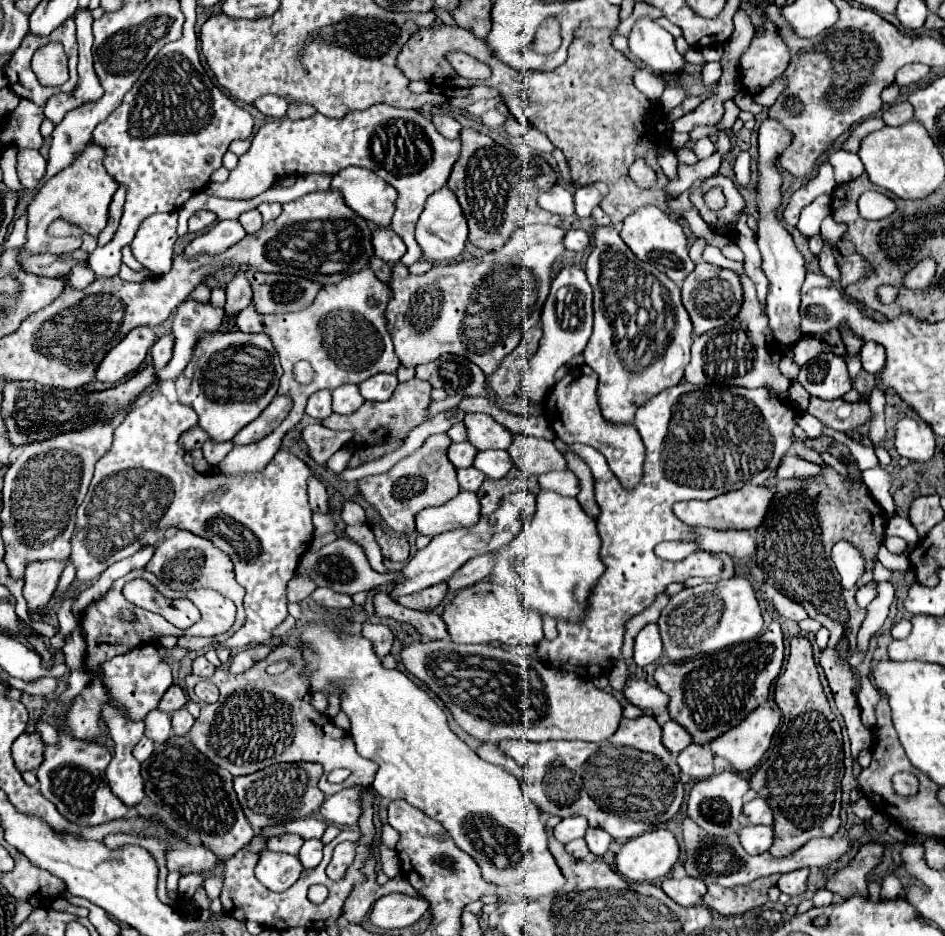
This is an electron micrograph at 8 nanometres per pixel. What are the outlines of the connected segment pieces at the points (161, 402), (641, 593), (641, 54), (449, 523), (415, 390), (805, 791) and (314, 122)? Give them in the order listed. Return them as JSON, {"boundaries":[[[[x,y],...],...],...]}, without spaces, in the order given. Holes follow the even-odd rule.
{"boundaries":[[[[162,394],[152,396],[144,404],[134,406],[134,410],[124,418],[124,422],[114,430],[112,450],[98,460],[94,478],[90,482],[88,496],[78,508],[76,530],[70,540],[72,554],[70,560],[76,566],[76,578],[80,582],[94,582],[110,564],[128,558],[134,554],[134,544],[150,546],[164,538],[170,526],[180,530],[190,530],[198,536],[204,536],[224,550],[234,566],[236,578],[246,588],[243,606],[246,623],[238,632],[222,644],[213,648],[240,648],[246,644],[262,644],[272,637],[272,630],[284,622],[288,616],[286,600],[286,582],[294,578],[294,568],[300,556],[308,550],[314,534],[312,510],[308,506],[308,480],[314,476],[310,468],[296,458],[294,454],[282,450],[272,462],[256,474],[246,476],[216,476],[216,474],[198,474],[190,464],[184,462],[184,448],[178,446],[178,438],[184,430],[198,424],[198,416],[190,406],[180,402],[168,402]],[[226,486],[228,492],[212,502],[202,502],[202,496],[210,490]]],[[[680,382],[678,386],[666,388],[664,392],[650,398],[636,412],[636,430],[644,438],[646,444],[646,462],[644,462],[644,478],[636,486],[634,492],[626,492],[616,476],[610,472],[604,456],[582,444],[564,444],[556,440],[556,448],[562,454],[574,454],[582,458],[594,476],[594,496],[600,506],[600,516],[596,518],[596,528],[602,538],[602,562],[606,564],[606,572],[602,574],[598,586],[594,588],[588,600],[588,616],[580,624],[558,622],[558,638],[542,640],[538,644],[538,660],[548,660],[550,666],[560,668],[564,672],[573,672],[584,679],[599,677],[606,668],[614,666],[620,656],[622,640],[624,640],[624,624],[646,610],[656,594],[666,590],[672,582],[686,582],[690,576],[716,576],[722,570],[722,562],[708,554],[694,554],[694,558],[686,558],[682,562],[668,562],[654,554],[654,546],[664,540],[690,542],[694,536],[694,528],[674,518],[674,502],[690,500],[690,498],[714,498],[734,488],[742,488],[744,484],[764,484],[780,466],[780,460],[788,454],[794,444],[794,426],[796,412],[794,406],[784,404],[780,398],[770,398],[768,390],[750,390],[740,386],[692,386],[688,382]]],[[[638,18],[628,40],[630,50],[656,72],[680,70],[684,66],[684,56],[678,54],[674,38],[656,22],[656,18]]],[[[462,490],[444,506],[424,508],[416,514],[416,532],[422,536],[438,536],[450,530],[474,526],[480,520],[480,502],[474,492]]],[[[414,378],[414,380],[398,384],[398,388],[390,400],[364,402],[356,412],[346,414],[346,416],[332,414],[322,424],[330,430],[352,430],[354,432],[352,442],[358,444],[358,448],[380,446],[380,444],[386,444],[390,440],[404,440],[412,428],[416,428],[428,420],[428,406],[432,402],[430,392],[432,392],[432,386],[428,386],[426,380]]],[[[794,636],[790,638],[790,654],[786,660],[786,666],[782,674],[776,680],[776,692],[774,700],[778,708],[782,710],[782,722],[780,730],[770,746],[768,758],[758,766],[758,770],[750,778],[750,786],[770,804],[774,812],[774,844],[770,848],[772,856],[788,856],[794,850],[798,850],[802,844],[806,844],[810,838],[822,836],[822,824],[834,824],[836,808],[840,808],[840,782],[844,776],[844,754],[842,754],[842,732],[840,724],[836,722],[836,716],[826,700],[826,694],[822,690],[816,664],[812,658],[812,644],[802,638]]],[[[374,104],[366,110],[348,112],[344,118],[328,118],[318,112],[310,118],[294,122],[288,118],[278,118],[258,130],[252,138],[250,150],[240,156],[240,162],[230,172],[230,178],[224,184],[208,184],[204,192],[216,198],[248,200],[266,192],[278,178],[316,172],[334,176],[346,166],[368,168],[398,190],[392,230],[406,244],[406,254],[400,262],[410,266],[422,258],[420,246],[414,238],[420,210],[424,210],[424,202],[432,192],[446,186],[452,166],[460,156],[460,148],[462,144],[458,138],[448,140],[436,132],[432,120],[418,110],[404,110],[388,104]]]]}

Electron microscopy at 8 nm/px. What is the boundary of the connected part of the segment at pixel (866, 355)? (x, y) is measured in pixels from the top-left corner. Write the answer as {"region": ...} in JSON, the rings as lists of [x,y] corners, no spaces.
{"region":[[[864,342],[862,350],[860,350],[860,358],[862,358],[862,366],[866,372],[876,374],[884,368],[886,362],[886,354],[884,354],[884,346],[876,344],[876,342]]]}

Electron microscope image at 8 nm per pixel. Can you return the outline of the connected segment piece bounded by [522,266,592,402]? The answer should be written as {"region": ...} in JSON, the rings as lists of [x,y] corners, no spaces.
{"region":[[[566,266],[560,270],[556,280],[550,286],[548,300],[544,302],[542,308],[542,330],[544,336],[540,340],[540,348],[532,362],[524,368],[524,384],[522,390],[532,398],[532,400],[542,400],[550,390],[554,382],[554,374],[560,366],[568,364],[576,354],[584,352],[590,336],[592,336],[592,288],[586,280],[586,274],[578,266]]]}

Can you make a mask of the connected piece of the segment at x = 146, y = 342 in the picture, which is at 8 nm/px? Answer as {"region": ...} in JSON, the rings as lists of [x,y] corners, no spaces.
{"region":[[[134,328],[128,332],[128,336],[124,336],[124,340],[120,340],[120,344],[116,344],[116,348],[112,348],[112,352],[108,352],[108,356],[104,356],[100,368],[96,368],[94,378],[108,384],[124,380],[130,372],[136,372],[140,368],[154,340],[156,336],[150,328]]]}

